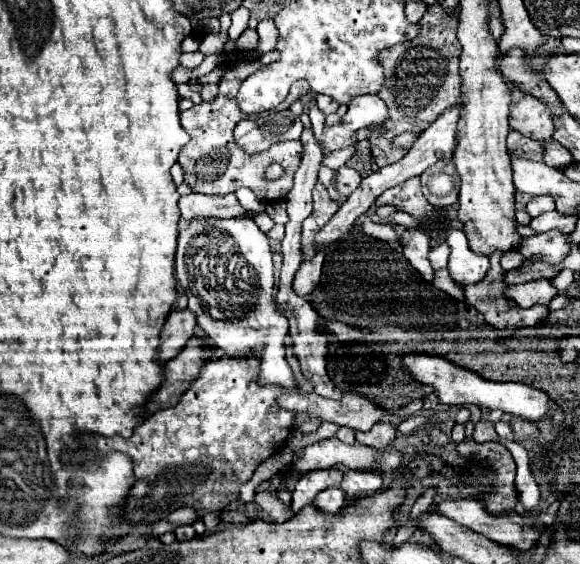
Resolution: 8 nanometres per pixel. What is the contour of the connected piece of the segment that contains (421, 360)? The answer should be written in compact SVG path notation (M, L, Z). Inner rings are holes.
M406 355L404 357L404 367L414 375L416 381L432 385L436 389L436 395L440 403L446 405L478 405L484 409L500 409L508 415L522 417L530 423L538 423L548 411L550 411L550 397L534 387L522 385L522 383L494 383L494 381L484 381L480 375L462 369L446 359L440 357L428 357L428 355Z

